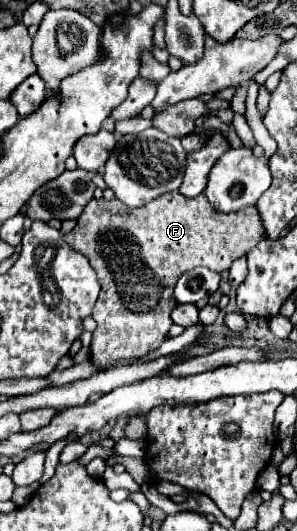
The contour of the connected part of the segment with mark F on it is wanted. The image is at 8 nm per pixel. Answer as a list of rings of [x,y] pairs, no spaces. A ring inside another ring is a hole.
[[[170,191],[154,199],[152,205],[144,205],[142,209],[126,209],[118,199],[92,199],[78,217],[76,227],[64,235],[64,241],[72,249],[88,257],[100,281],[100,297],[92,311],[98,327],[92,333],[90,361],[96,367],[108,367],[116,363],[116,359],[134,359],[154,353],[168,339],[168,331],[174,325],[170,313],[178,305],[174,301],[174,285],[178,277],[198,265],[222,273],[230,269],[234,259],[248,255],[264,237],[266,233],[256,207],[222,215],[212,209],[204,193],[188,199],[178,191]]]

